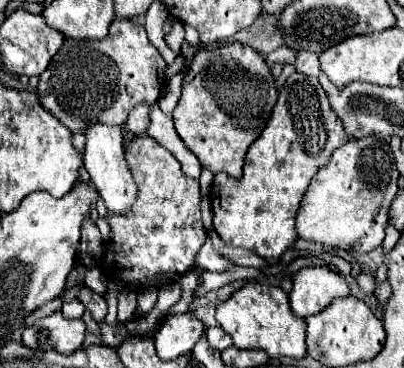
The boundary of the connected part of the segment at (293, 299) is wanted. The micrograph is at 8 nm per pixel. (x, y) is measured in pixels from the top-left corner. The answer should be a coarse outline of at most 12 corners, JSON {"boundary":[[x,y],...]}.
{"boundary":[[326,267],[294,277],[290,309],[296,317],[324,311],[350,295],[344,277]]}

